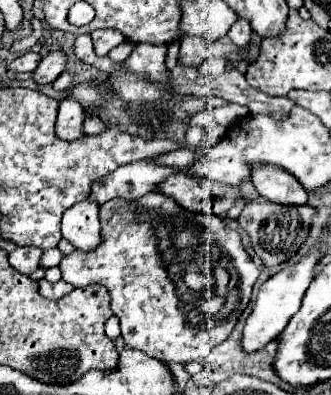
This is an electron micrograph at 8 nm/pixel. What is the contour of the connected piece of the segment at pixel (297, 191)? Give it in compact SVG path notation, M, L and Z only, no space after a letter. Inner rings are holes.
M274 164L252 166L250 180L256 192L270 202L284 202L284 206L300 206L308 200L308 192L302 188L302 184L284 168L278 168Z

